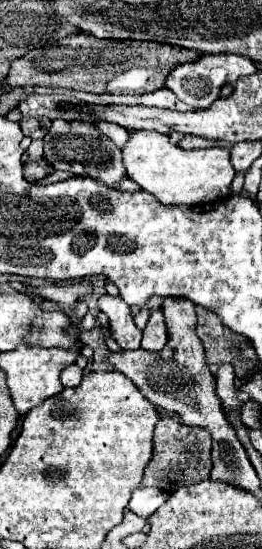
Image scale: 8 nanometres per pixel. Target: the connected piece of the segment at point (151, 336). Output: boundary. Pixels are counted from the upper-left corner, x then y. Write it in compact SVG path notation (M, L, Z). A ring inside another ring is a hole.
M155 311L149 317L147 327L143 329L143 341L141 341L141 349L149 349L149 351L159 351L163 345L167 343L167 331L165 331L165 321L163 321L163 313Z

